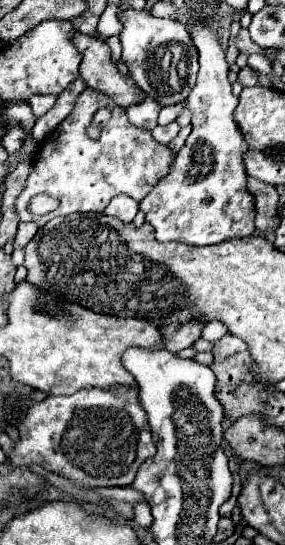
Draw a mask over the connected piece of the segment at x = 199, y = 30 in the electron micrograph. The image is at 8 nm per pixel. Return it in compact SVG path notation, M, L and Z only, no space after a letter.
M197 21L189 25L191 39L199 51L199 75L197 83L187 99L187 107L191 109L191 125L193 131L185 141L185 147L181 147L169 167L169 173L159 179L159 183L139 201L139 211L145 213L145 221L153 225L157 241L179 241L187 245L203 245L203 233L205 239L213 241L227 241L233 237L247 237L255 231L255 207L253 197L249 195L245 187L245 165L243 165L243 153L245 153L245 141L241 133L237 131L237 123L233 121L233 111L237 107L237 97L231 93L231 83L227 79L227 61L225 51L219 45L219 35L215 29L211 29L207 23Z

